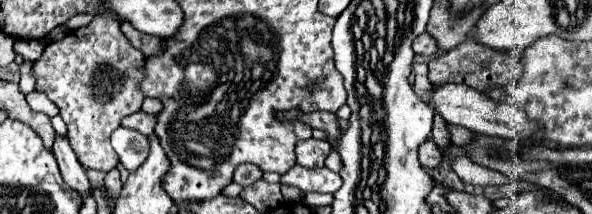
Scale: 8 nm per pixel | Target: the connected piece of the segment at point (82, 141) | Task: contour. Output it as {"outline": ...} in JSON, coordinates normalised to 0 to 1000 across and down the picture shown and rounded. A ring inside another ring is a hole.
{"outline":[[[159,84],[149,121],[118,140],[105,187],[81,196],[68,280],[57,290],[57,355],[61,355],[61,421],[74,430],[101,514],[105,561],[115,589],[115,645],[122,701],[128,710],[135,766],[142,785],[182,804],[199,776],[199,729],[186,682],[186,626],[203,589],[206,551],[236,514],[243,477],[243,439],[236,421],[240,374],[247,364],[243,327],[243,252],[230,234],[216,178],[203,140],[203,103],[193,84]]]}

